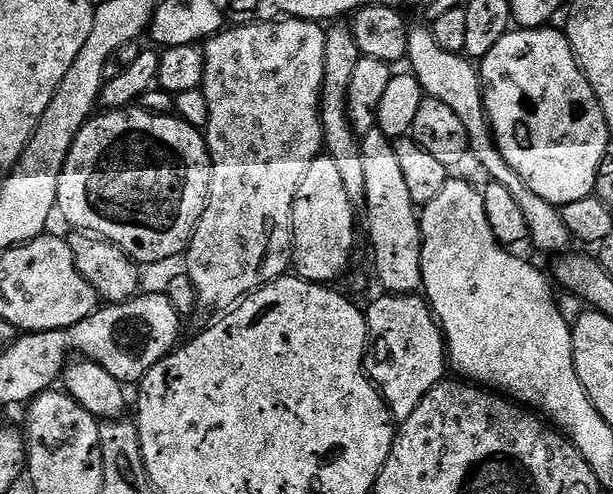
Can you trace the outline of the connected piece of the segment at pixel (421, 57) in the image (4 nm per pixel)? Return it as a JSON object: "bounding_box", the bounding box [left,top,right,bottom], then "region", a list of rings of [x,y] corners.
{"bounding_box":[406,27,573,255],"region":[[[428,27],[413,28],[409,32],[406,61],[407,64],[412,64],[410,72],[418,79],[425,94],[433,101],[446,103],[446,107],[451,107],[457,113],[462,127],[466,127],[471,156],[476,156],[477,163],[488,172],[487,180],[502,183],[502,187],[506,187],[506,191],[514,195],[522,215],[526,215],[531,244],[536,244],[546,253],[556,253],[555,255],[567,250],[573,244],[573,240],[570,231],[566,231],[566,223],[562,223],[559,208],[546,203],[546,199],[534,195],[534,191],[530,191],[530,187],[522,183],[522,175],[518,175],[518,171],[514,171],[514,167],[510,167],[510,163],[502,159],[502,151],[498,151],[492,127],[488,124],[488,113],[484,109],[484,90],[480,84],[479,68],[467,56],[451,53],[446,51],[446,47],[441,47],[438,39],[434,39],[431,28]]]}

